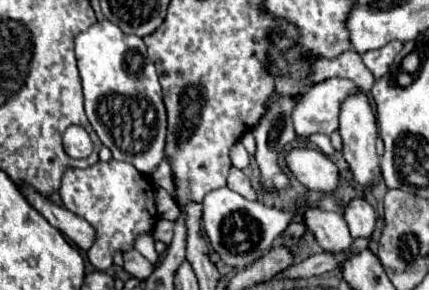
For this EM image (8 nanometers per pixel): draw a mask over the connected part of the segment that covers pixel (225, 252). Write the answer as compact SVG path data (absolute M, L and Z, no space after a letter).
M229 187L215 189L203 199L203 227L211 241L211 247L221 255L221 259L231 267L249 267L249 263L257 261L267 249L271 249L275 237L283 233L289 225L291 217L299 215L297 209L275 209L267 207L259 201L249 201Z

